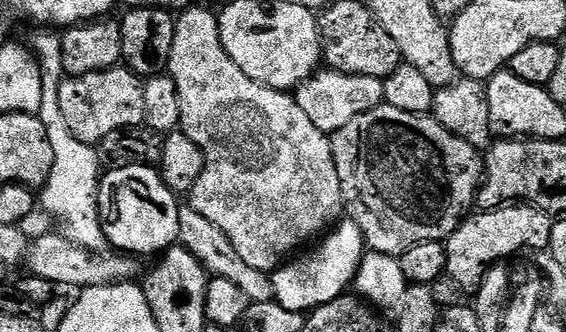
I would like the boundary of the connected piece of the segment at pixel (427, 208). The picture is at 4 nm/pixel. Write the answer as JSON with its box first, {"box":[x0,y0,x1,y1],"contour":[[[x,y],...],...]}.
{"box":[330,102,485,257],"contour":[[[382,102],[353,117],[330,140],[346,218],[361,229],[363,242],[371,251],[398,257],[405,249],[421,245],[421,241],[445,241],[475,207],[475,197],[485,174],[484,156],[480,148],[449,133],[430,114],[405,113],[405,109],[393,109],[393,105]]]}

